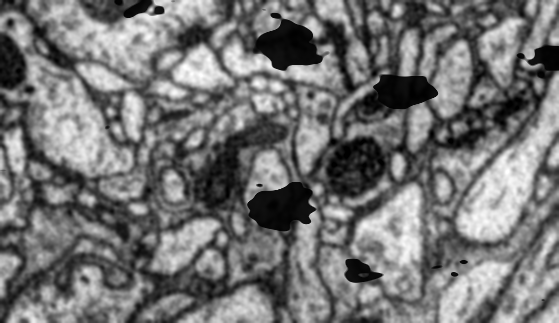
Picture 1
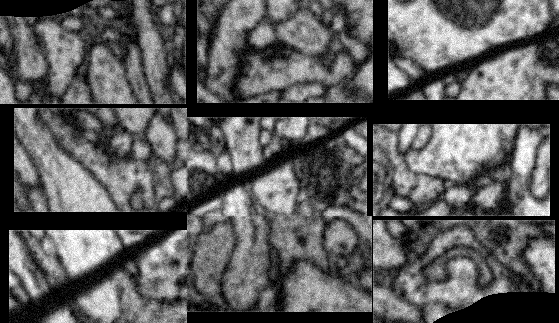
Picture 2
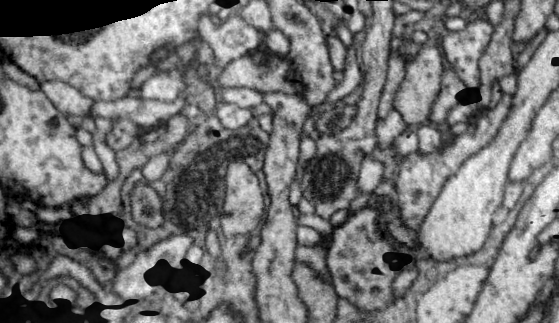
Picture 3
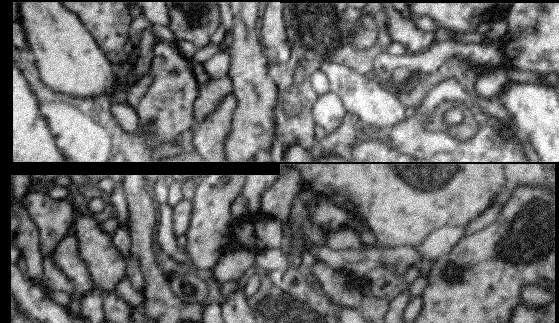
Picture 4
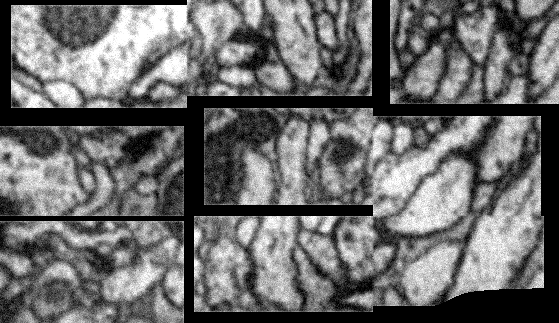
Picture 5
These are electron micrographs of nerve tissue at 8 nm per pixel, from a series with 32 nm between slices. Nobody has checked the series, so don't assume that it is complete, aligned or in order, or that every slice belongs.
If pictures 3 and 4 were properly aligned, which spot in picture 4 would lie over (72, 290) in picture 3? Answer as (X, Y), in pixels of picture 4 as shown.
(441, 112)

